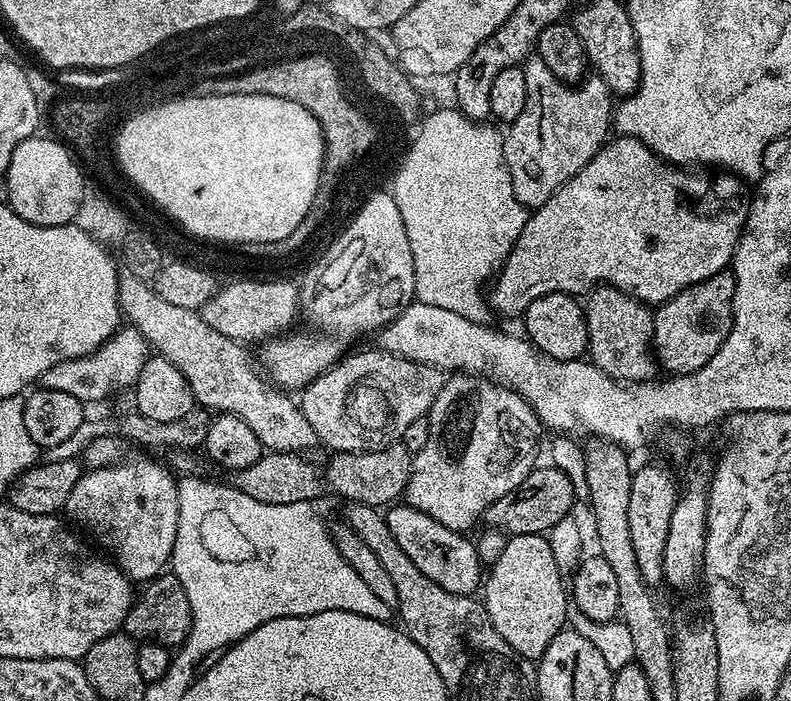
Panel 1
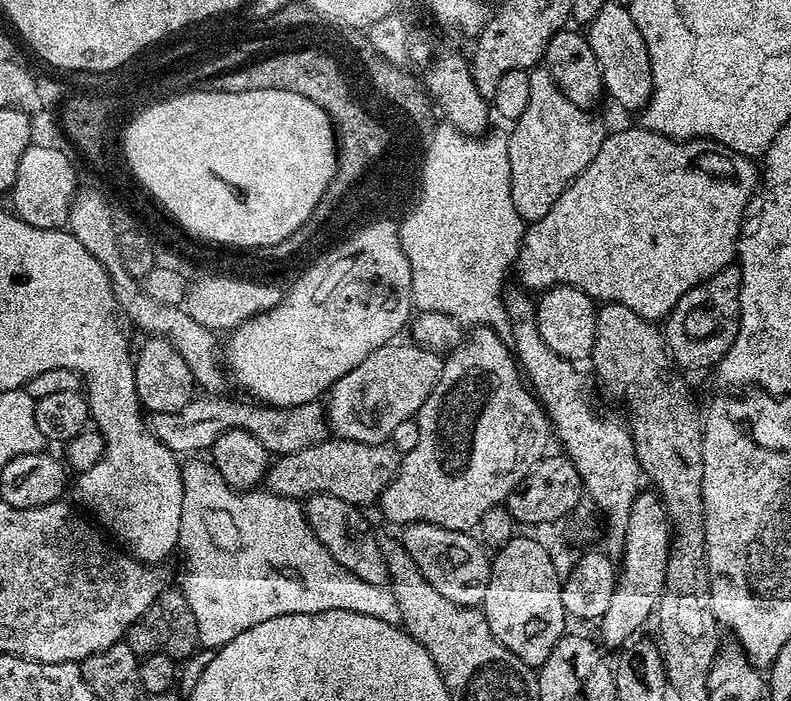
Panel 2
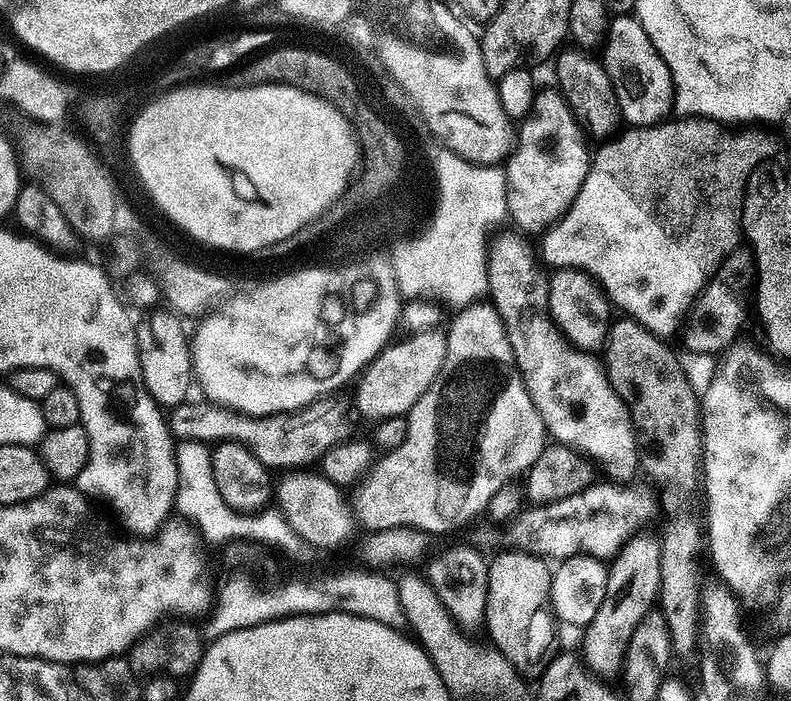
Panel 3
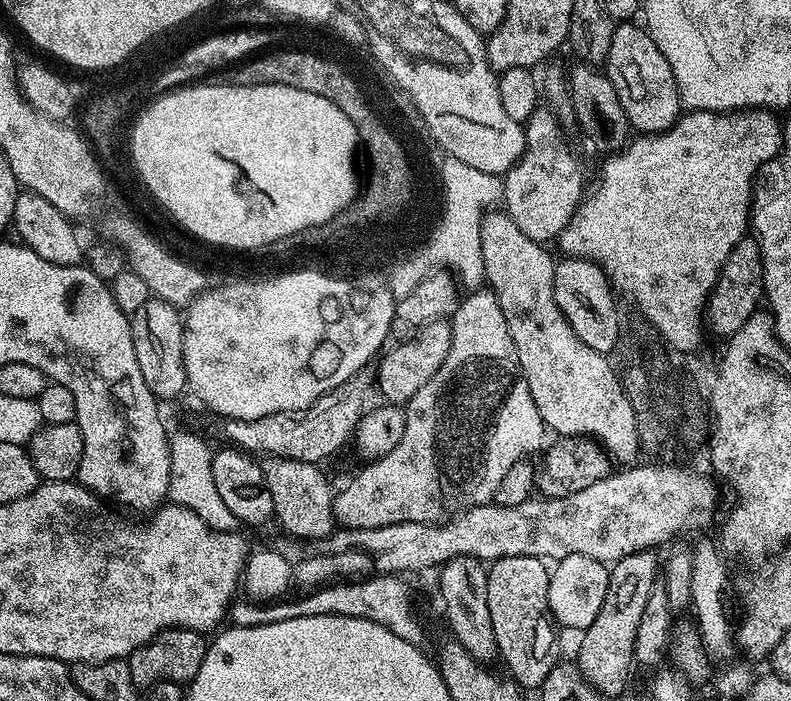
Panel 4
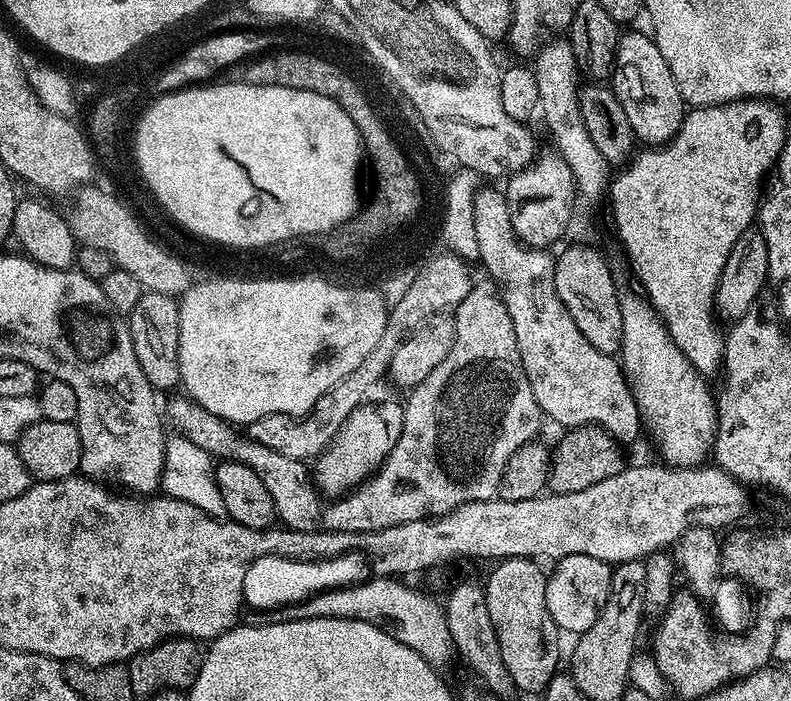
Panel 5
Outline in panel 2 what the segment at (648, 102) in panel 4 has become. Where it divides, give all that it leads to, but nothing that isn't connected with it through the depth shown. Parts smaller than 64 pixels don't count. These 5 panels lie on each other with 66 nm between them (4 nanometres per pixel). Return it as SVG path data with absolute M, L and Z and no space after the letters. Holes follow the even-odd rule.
M605 2L602 10L587 25L586 35L590 46L594 50L594 58L598 58L604 91L613 96L624 108L647 108L652 98L653 82L650 54L646 50L646 42L634 22L631 11L620 4Z

